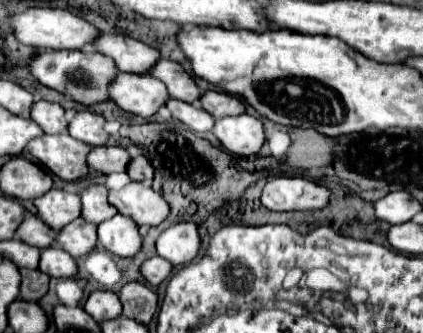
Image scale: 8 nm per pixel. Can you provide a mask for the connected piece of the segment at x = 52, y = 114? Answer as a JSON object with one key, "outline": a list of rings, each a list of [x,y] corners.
{"outline":[[[44,99],[34,101],[30,109],[30,119],[36,121],[44,133],[62,133],[66,129],[64,109],[58,103],[50,103]]]}

